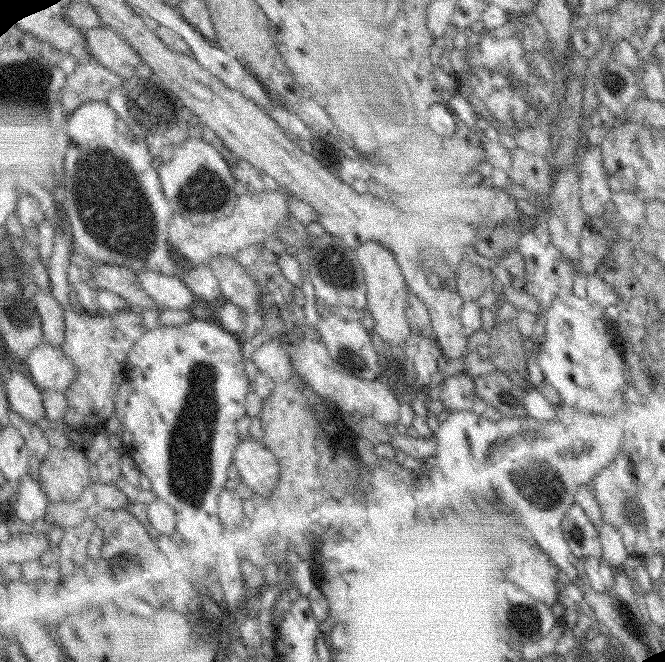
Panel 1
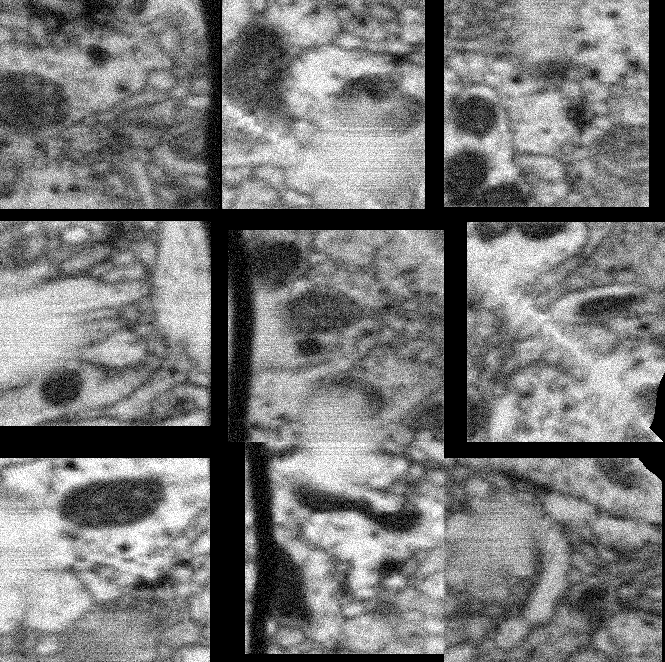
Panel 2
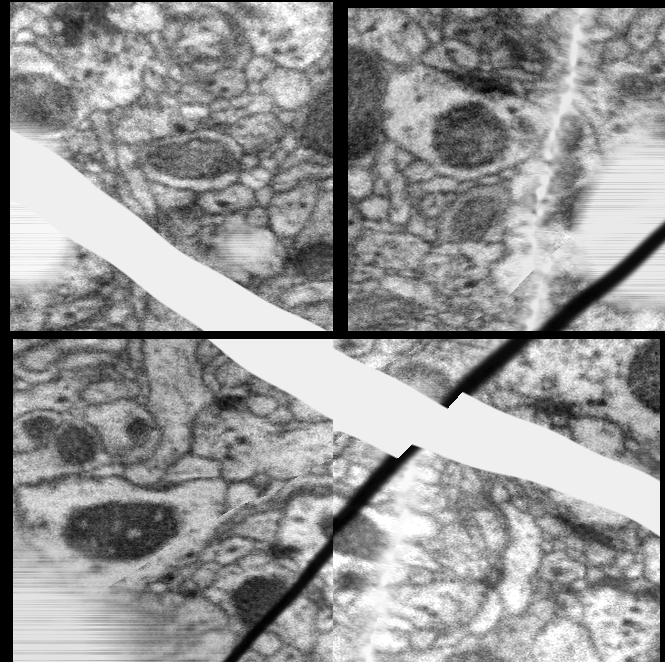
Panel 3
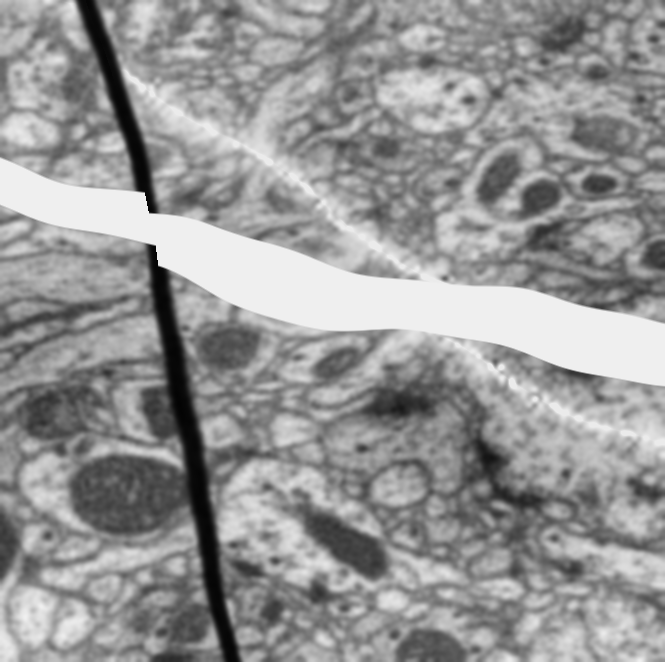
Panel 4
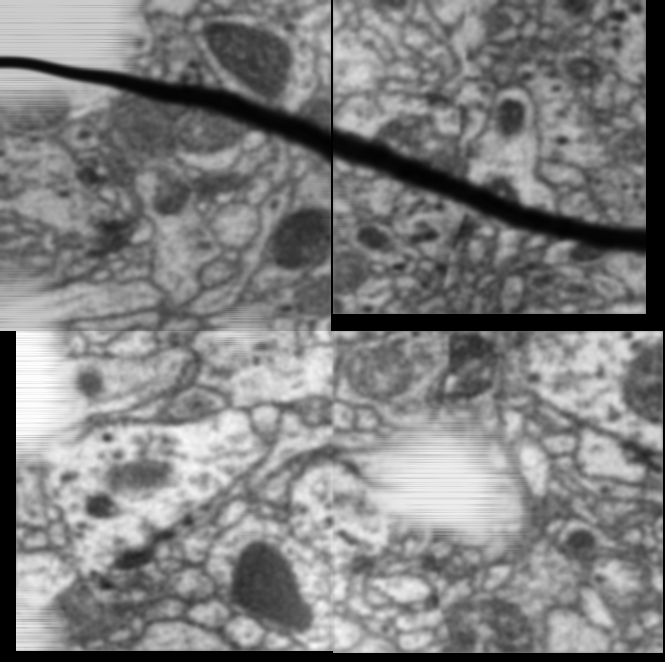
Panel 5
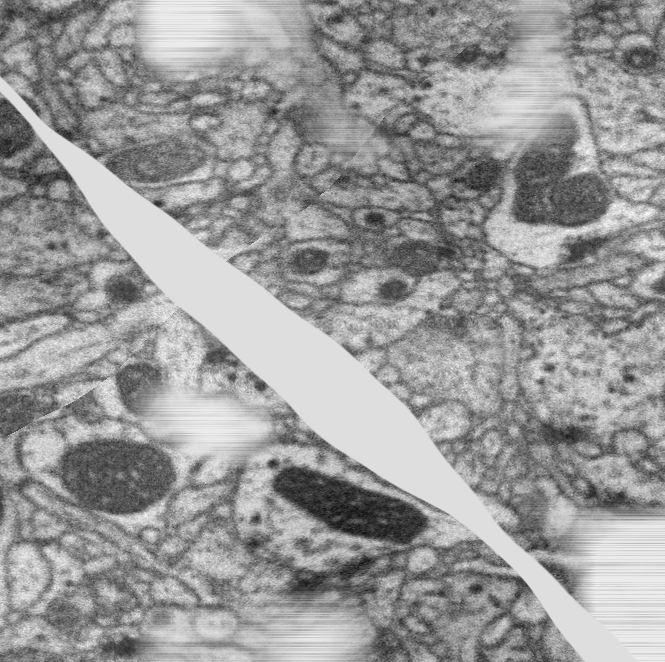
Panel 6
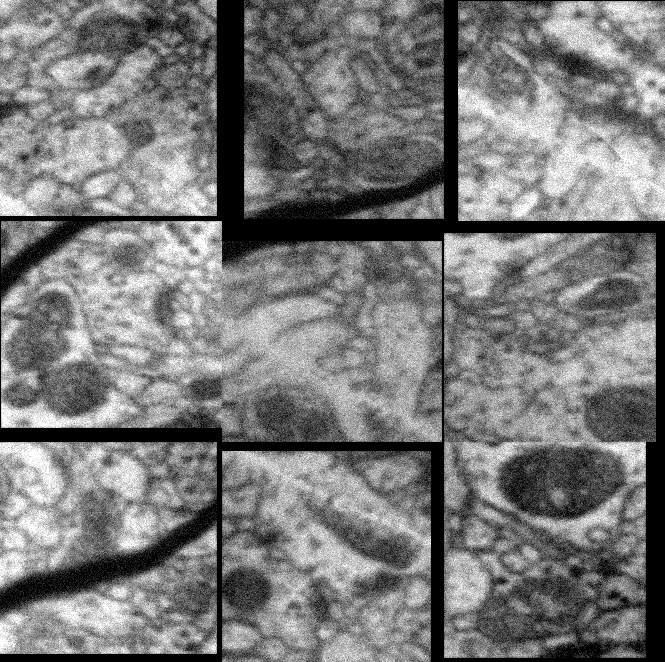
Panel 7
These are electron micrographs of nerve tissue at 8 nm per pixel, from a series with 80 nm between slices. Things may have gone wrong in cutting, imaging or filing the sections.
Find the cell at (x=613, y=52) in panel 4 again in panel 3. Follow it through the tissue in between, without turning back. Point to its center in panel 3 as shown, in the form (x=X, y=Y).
(x=642, y=34)

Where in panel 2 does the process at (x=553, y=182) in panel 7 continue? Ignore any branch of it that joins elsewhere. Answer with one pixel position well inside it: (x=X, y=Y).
(x=549, y=585)

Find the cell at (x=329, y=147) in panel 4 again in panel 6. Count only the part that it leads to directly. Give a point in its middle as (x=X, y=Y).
(x=362, y=160)

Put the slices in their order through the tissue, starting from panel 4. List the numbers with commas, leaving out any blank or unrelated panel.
4, 1, 6, 7, 3, 2, 5

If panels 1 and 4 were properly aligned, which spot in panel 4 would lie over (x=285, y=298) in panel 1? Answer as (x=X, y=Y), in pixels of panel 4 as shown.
(x=241, y=401)

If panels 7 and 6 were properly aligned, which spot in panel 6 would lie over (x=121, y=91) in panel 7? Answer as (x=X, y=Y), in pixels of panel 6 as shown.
(x=420, y=307)

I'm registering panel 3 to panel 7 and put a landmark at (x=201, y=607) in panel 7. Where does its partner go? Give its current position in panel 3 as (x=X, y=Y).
(x=485, y=224)

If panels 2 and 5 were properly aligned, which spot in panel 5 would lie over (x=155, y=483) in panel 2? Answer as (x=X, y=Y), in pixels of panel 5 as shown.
(x=179, y=455)

